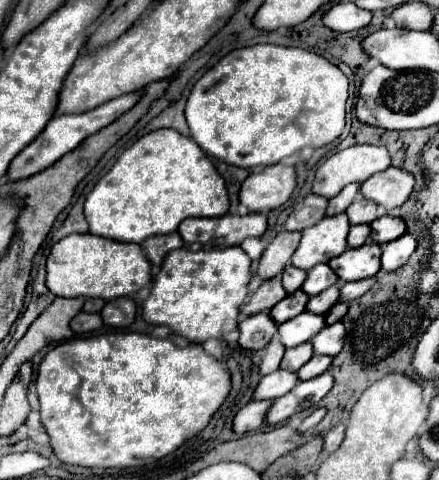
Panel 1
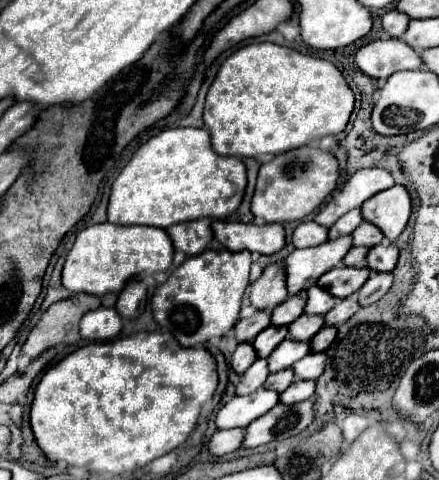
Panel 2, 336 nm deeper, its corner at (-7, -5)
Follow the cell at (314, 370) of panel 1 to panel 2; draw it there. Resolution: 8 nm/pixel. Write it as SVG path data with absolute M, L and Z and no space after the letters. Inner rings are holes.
M296 380L292 382L282 394L280 394L280 402L282 404L296 404L296 402L302 402L306 398L312 398L314 396L314 388L316 388L316 382L304 382L304 380Z

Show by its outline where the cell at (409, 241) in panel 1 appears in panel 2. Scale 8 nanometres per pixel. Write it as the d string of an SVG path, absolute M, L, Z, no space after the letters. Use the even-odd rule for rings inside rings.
M372 272L370 278L366 280L366 284L358 290L358 302L360 306L370 306L376 300L380 300L392 286L392 272L388 274L380 274L380 272Z

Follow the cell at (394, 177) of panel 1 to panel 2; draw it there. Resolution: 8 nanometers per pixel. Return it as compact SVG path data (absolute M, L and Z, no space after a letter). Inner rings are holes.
M396 184L364 202L362 216L366 222L376 224L388 242L394 242L410 218L410 194L404 186Z

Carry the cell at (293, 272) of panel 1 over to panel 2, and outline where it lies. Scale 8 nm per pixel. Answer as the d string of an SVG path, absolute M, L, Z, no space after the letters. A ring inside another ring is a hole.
M302 290L302 292L290 296L280 306L274 308L272 324L274 326L288 326L288 324L292 324L304 312L304 306L306 306L306 292Z

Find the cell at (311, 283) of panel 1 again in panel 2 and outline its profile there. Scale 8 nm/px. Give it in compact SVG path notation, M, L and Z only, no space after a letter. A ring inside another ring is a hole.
M314 284L314 286L308 288L308 302L306 302L304 312L306 314L326 314L328 310L334 308L336 302L338 300L332 294L328 294L328 290Z

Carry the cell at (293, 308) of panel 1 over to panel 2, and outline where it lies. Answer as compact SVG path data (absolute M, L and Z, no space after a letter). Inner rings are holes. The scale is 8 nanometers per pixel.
M268 326L266 330L262 330L256 340L252 342L254 344L254 350L258 356L268 356L282 340L284 336L288 334L288 328L286 326Z

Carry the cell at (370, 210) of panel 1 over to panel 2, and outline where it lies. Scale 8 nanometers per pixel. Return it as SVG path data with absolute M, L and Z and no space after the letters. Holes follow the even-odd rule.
M362 222L354 232L352 232L352 238L354 238L354 246L376 246L384 240L384 234L380 234L380 228L378 226L372 226L368 222Z

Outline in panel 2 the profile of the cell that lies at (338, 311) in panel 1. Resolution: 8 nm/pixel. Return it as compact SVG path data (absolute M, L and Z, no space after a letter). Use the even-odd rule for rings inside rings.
M324 326L310 342L312 352L324 352L332 344L334 338L336 338L336 328L334 326Z

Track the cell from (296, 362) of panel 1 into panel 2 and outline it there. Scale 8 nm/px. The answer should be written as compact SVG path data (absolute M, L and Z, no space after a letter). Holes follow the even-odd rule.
M286 368L286 370L280 370L280 372L270 374L264 386L270 388L270 390L276 390L276 392L282 392L282 390L288 388L292 382L294 382L294 370L292 370L292 368Z

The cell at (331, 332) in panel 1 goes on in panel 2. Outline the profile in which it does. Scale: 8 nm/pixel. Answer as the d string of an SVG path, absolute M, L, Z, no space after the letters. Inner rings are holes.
M310 352L300 362L294 364L296 380L316 380L324 370L326 360L328 360L326 352Z

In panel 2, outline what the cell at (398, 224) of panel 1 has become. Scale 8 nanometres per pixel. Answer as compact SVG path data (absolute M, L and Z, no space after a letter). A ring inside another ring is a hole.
M394 244L374 246L374 248L370 248L370 252L368 252L368 256L366 256L368 268L380 270L380 272L394 270L394 266L396 266L396 262L398 262L398 254L400 254L400 250L398 250Z

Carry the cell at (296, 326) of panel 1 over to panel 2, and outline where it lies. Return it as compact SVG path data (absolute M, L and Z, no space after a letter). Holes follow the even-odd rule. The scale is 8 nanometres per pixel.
M284 338L280 346L274 348L274 352L268 356L268 368L270 372L278 372L284 368L290 368L294 362L304 358L310 352L310 344L306 342L296 342L294 338Z

